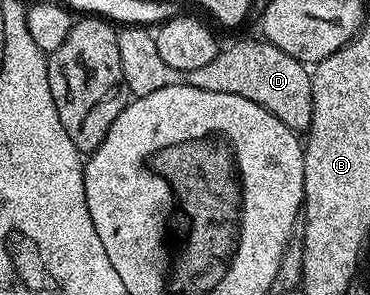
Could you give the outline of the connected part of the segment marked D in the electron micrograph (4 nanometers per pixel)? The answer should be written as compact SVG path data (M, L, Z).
M122 25L118 29L117 39L119 64L123 64L123 80L133 98L142 98L151 92L159 92L159 88L185 83L207 92L231 92L235 96L243 96L243 100L259 104L259 108L267 108L267 112L283 120L287 128L298 132L308 131L313 111L313 79L306 63L295 56L287 56L283 48L275 48L275 44L266 42L264 37L256 37L233 42L229 50L218 49L215 60L211 60L211 64L203 64L203 68L180 70L171 68L171 64L166 64L163 56L159 56L159 48L155 48L155 37L146 27Z

